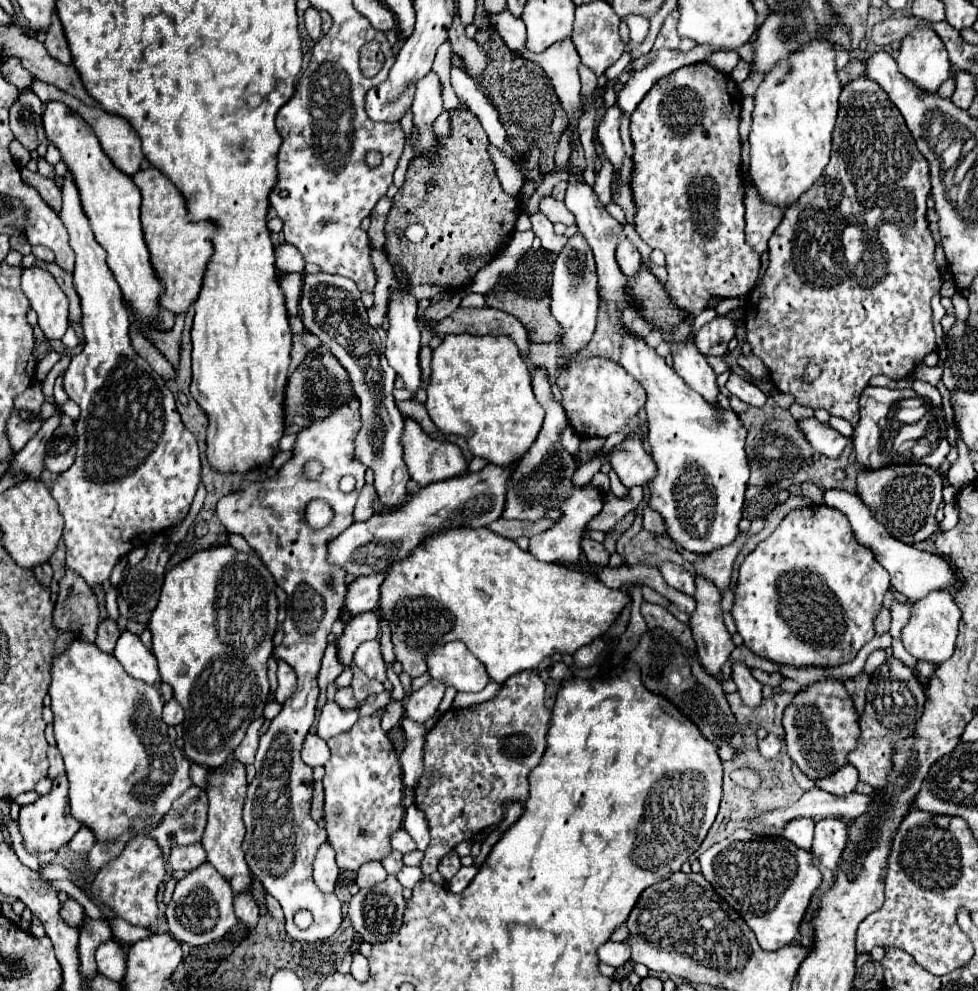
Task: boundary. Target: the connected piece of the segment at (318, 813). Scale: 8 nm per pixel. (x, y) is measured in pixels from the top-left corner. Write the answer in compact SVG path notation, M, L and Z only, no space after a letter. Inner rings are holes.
M315 782L313 784L313 798L311 798L311 818L321 820L323 818L323 784Z

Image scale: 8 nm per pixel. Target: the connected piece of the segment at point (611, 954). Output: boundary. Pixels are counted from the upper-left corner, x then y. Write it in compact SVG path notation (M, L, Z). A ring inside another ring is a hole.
M605 942L597 950L597 956L599 956L599 962L619 968L631 958L631 948L627 946L627 942Z

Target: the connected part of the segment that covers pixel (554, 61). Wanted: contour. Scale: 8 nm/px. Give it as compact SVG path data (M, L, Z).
M567 38L559 44L549 46L545 52L541 54L533 54L533 52L525 52L523 58L539 64L547 76L553 82L555 94L563 106L563 110L569 116L569 130L571 130L571 122L575 120L575 114L583 110L581 106L581 80L579 80L579 64L581 58L573 46L573 42Z

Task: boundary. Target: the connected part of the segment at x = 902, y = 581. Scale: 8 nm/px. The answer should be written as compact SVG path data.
M825 490L825 504L831 506L831 508L841 510L849 518L857 540L863 546L867 546L869 550L873 550L875 558L879 562L883 562L883 566L891 574L891 586L907 598L907 604L919 602L919 598L925 598L933 590L949 590L949 588L957 586L959 578L957 578L955 570L949 566L949 562L945 558L941 558L939 554L929 554L929 552L917 550L917 548L913 548L909 544L903 544L903 542L895 540L893 536L889 536L885 526L879 524L873 518L869 508L857 496L849 494L845 490Z

